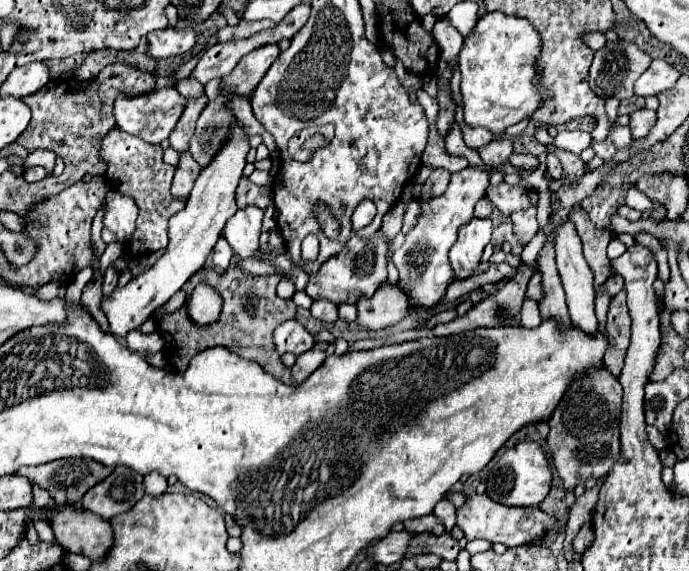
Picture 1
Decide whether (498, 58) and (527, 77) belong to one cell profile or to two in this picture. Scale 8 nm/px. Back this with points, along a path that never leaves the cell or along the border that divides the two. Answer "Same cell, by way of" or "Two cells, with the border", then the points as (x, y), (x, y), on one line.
Same cell, by way of (510, 75)

